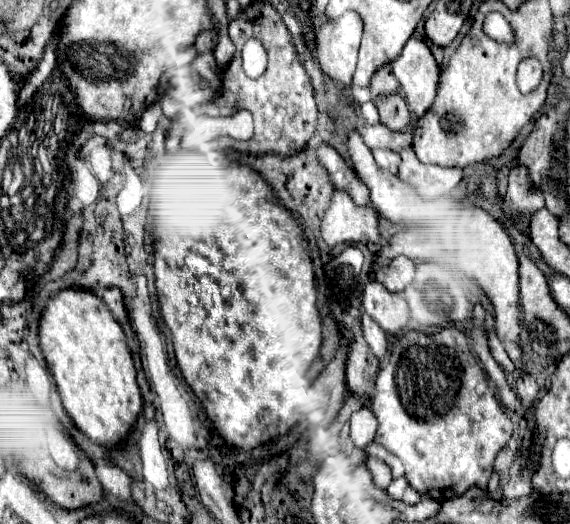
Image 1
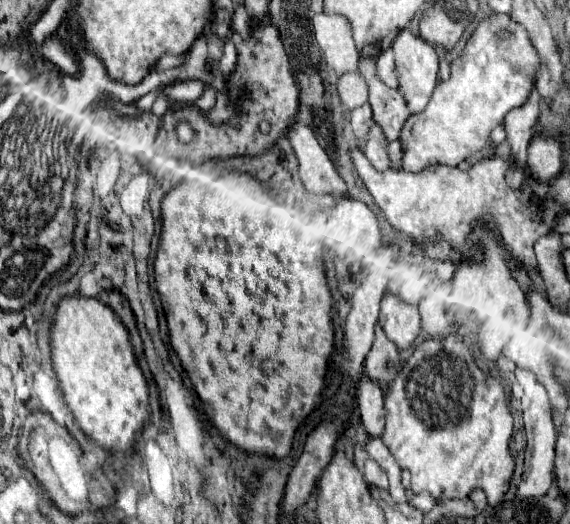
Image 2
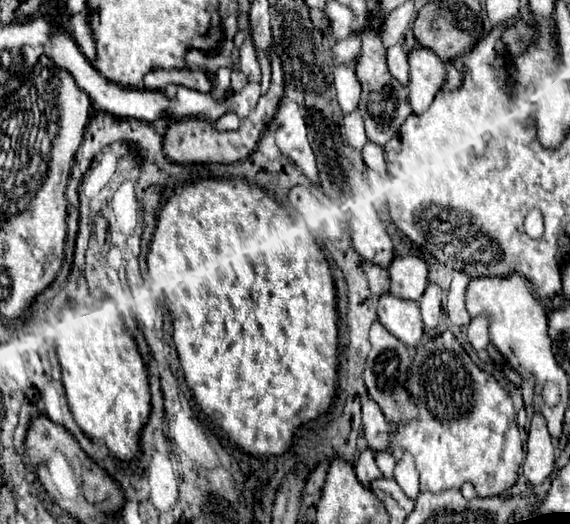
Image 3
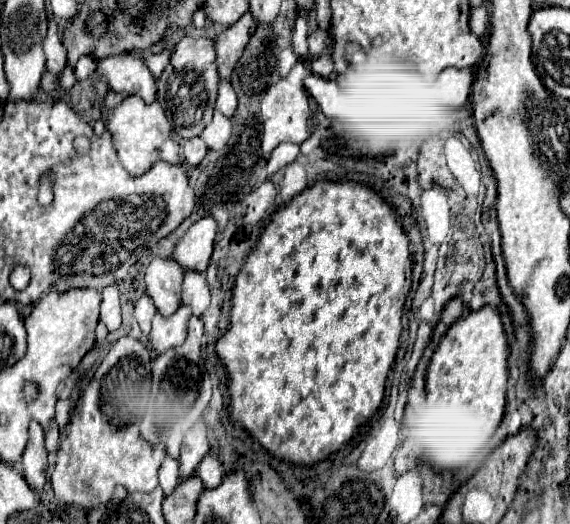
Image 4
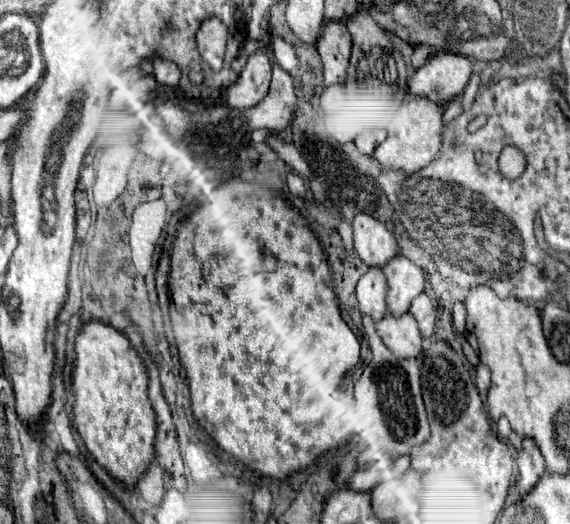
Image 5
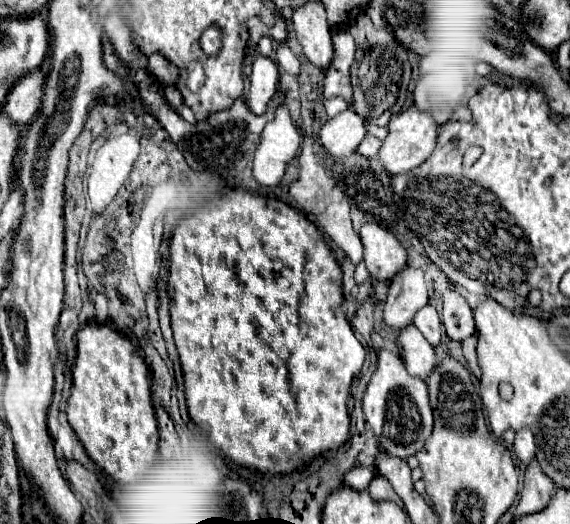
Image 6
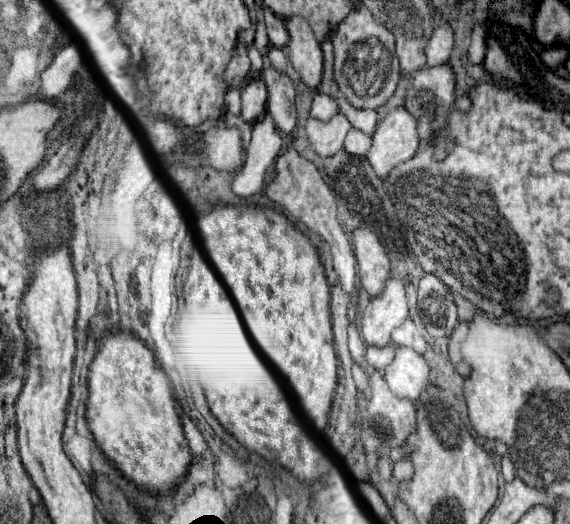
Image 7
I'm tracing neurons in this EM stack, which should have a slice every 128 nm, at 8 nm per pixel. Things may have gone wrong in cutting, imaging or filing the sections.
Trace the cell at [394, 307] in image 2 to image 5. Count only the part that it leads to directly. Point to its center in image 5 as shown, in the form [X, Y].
[401, 334]

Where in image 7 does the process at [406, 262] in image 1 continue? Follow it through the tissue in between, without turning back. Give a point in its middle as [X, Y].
[386, 312]

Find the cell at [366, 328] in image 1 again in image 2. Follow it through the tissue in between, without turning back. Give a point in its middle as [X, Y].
[383, 363]

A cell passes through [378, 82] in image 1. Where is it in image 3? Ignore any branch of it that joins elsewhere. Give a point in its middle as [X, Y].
[397, 57]

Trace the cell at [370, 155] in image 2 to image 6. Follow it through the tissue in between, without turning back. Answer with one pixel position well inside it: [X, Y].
[370, 146]

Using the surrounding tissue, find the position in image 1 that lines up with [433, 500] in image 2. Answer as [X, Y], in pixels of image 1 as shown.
[425, 491]

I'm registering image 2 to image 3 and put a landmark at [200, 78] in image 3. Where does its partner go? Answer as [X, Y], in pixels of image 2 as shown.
[200, 73]

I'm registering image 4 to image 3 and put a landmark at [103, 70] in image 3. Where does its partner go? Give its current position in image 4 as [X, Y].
[461, 68]

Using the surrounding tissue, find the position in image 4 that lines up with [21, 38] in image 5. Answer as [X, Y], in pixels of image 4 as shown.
[552, 32]

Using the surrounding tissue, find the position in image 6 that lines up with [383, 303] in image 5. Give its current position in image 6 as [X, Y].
[387, 309]

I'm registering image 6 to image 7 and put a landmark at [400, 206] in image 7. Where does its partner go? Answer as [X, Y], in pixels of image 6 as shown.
[413, 205]

